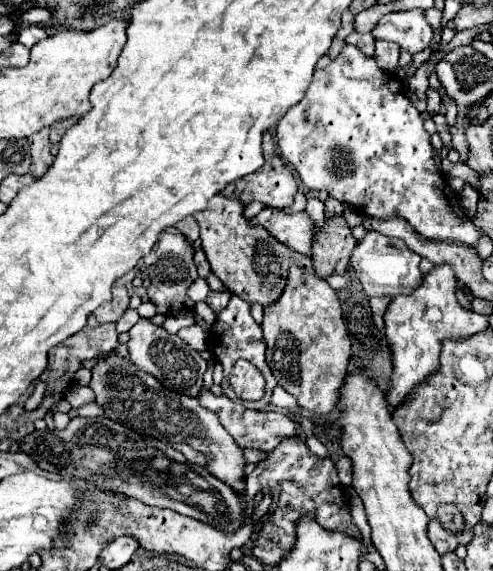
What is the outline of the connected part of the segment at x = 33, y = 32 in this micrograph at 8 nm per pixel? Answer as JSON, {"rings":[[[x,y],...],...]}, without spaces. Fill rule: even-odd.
{"rings":[[[26,26],[26,28],[22,28],[22,30],[18,32],[18,42],[24,44],[26,48],[32,48],[34,42],[38,42],[38,40],[42,40],[42,38],[46,38],[46,36],[48,36],[48,34],[44,32],[44,28],[40,28],[40,26]]]}

